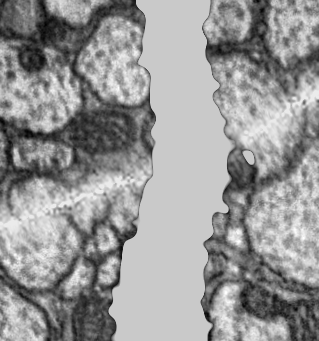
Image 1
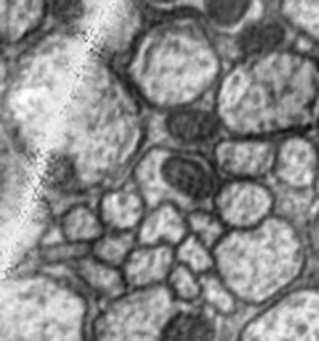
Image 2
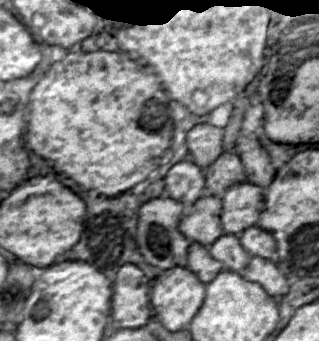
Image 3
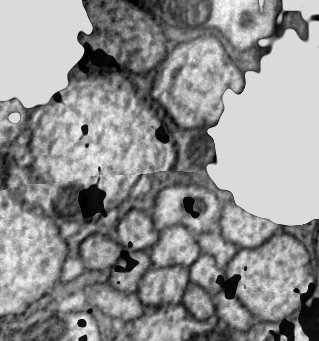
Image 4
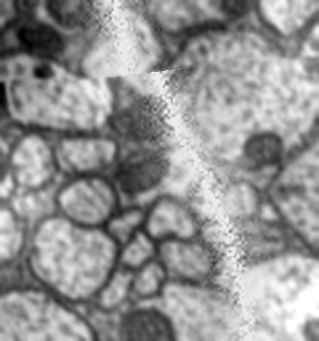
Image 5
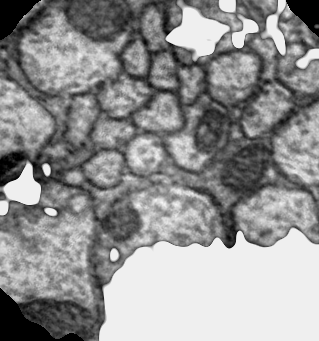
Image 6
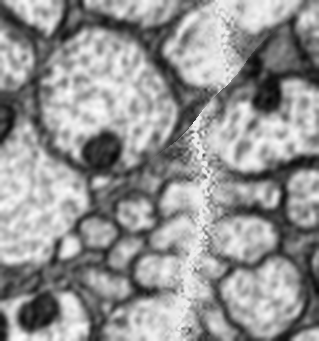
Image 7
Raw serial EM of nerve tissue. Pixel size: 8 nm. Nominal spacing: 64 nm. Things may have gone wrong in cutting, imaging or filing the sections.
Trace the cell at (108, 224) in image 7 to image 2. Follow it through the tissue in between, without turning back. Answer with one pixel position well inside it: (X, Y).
(82, 226)

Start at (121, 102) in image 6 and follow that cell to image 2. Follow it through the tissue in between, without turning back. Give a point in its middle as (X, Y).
(146, 266)

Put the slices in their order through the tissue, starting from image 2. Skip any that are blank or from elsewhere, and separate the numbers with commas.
2, 5, 6, 3, 4, 1, 7

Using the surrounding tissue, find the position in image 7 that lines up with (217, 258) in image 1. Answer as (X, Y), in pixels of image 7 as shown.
(84, 270)

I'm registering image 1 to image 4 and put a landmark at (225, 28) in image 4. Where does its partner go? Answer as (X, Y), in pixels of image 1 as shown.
(94, 8)

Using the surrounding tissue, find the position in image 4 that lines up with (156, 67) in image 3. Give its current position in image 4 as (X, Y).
(20, 206)

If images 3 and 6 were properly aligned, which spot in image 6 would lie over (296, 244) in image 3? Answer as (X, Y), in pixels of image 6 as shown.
(111, 31)

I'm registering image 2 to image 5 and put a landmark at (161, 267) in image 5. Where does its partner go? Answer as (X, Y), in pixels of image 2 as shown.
(172, 272)

